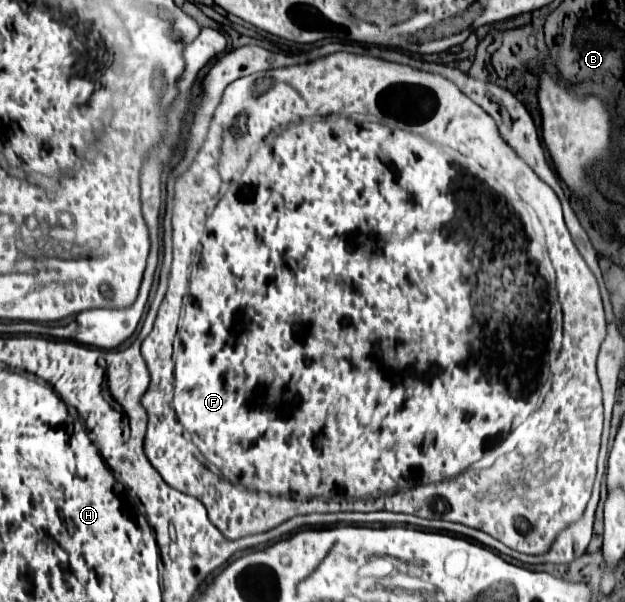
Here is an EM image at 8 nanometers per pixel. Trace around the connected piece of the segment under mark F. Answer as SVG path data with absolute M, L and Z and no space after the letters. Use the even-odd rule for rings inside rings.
M332 53L332 55L326 55L326 57L320 57L320 59L316 59L316 61L312 61L312 63L302 63L302 65L292 65L292 67L278 67L278 69L268 69L268 71L260 71L260 73L254 73L254 75L248 75L248 76L246 76L246 77L242 77L242 79L238 79L238 81L234 81L234 83L230 83L230 85L228 85L228 87L226 87L226 91L224 91L224 97L222 97L222 103L220 103L220 107L218 107L218 109L216 109L216 115L214 115L214 117L213 117L213 119L212 119L212 121L211 121L211 124L210 124L210 127L209 127L209 130L208 130L208 134L207 134L207 138L206 138L206 141L205 141L205 143L204 143L204 144L203 144L203 146L202 146L202 149L200 149L200 153L198 153L198 155L196 155L196 159L194 159L194 163L192 163L192 167L190 167L190 169L188 169L188 171L186 171L186 173L184 173L184 175L180 175L180 177L178 177L178 181L176 181L176 195L174 195L174 215L172 215L172 228L173 228L173 235L172 235L172 238L173 238L173 260L172 260L172 265L171 265L171 271L170 271L170 274L169 274L169 279L168 279L168 289L167 289L167 292L166 292L166 297L164 297L164 299L163 299L163 301L162 301L162 303L161 303L161 305L160 305L160 311L158 311L158 313L157 313L157 317L156 317L156 323L154 323L154 329L152 329L152 333L150 333L150 335L148 335L148 337L146 337L146 339L144 339L144 343L142 343L142 355L144 355L144 359L146 359L146 365L148 365L148 369L150 369L150 377L152 377L152 383L150 383L150 389L148 389L148 391L146 391L146 393L144 393L144 397L142 397L142 405L144 405L144 407L146 407L146 411L148 411L148 417L150 417L150 421L148 421L148 433L146 433L146 441L144 441L144 451L146 451L146 457L148 457L148 459L150 459L150 463L152 463L152 465L154 465L154 469L156 469L156 471L158 471L158 473L160 473L160 475L162 475L162 479L164 479L164 481L166 481L166 483L168 483L168 485L170 485L170 487L174 487L174 489L178 489L178 491L182 491L182 493L186 493L186 495L192 495L192 497L196 497L196 499L200 499L200 501L202 501L202 505L204 505L204 507L206 507L206 511L208 511L208 517L210 517L210 521L212 521L212 523L214 523L214 525L216 525L216 527L218 527L218 529L220 529L220 533L224 533L224 535L226 535L226 537L228 537L228 539L240 539L240 537L244 537L244 535L254 535L254 533L264 533L264 531L268 531L268 529L272 529L272 527L276 527L276 525L280 525L280 523L284 523L284 521L286 521L286 519L290 519L290 517L296 517L296 515L306 515L306 514L310 514L310 513L330 513L330 511L380 511L380 509L386 509L386 511L396 511L396 513L412 513L412 515L418 515L418 517L424 517L424 519L442 519L442 521L454 521L454 523L462 523L462 525L466 525L466 527L472 527L472 529L480 529L480 531L484 531L484 533L488 533L488 535L492 535L492 537L494 537L494 539L498 539L498 541L502 541L502 543L504 543L504 545L506 545L506 547L510 547L510 549L514 549L514 551L520 551L520 553L528 553L528 555L538 555L538 553L544 553L544 551L546 551L546 549L548 549L548 547L550 547L550 545L552 545L552 539L554 539L554 537L556 537L556 535L558 535L558 533L560 533L560 531L562 531L562 529L564 529L564 527L566 527L566 523L574 523L574 521L576 521L576 519L580 519L580 515L582 515L582 513L584 513L584 507L586 507L586 506L587 506L587 503L588 503L588 499L590 499L590 495L591 495L591 492L592 492L592 488L593 488L593 485L594 485L594 481L595 481L595 477L596 477L596 472L597 472L597 459L598 459L598 455L599 455L599 451L600 451L600 446L601 446L601 436L602 436L602 432L603 432L603 431L602 431L602 429L603 429L603 426L604 426L604 407L603 407L603 394L602 394L602 389L601 389L601 385L600 385L600 382L599 382L599 379L598 379L598 376L597 376L597 373L596 373L596 365L597 365L597 358L598 358L598 349L600 349L600 343L602 343L602 341L604 341L604 337L606 337L606 319L604 319L604 307L602 307L602 299L600 299L600 289L598 289L598 283L596 283L596 277L594 277L594 275L592 275L592 271L590 271L590 269L588 269L588 265L586 265L586 263L584 263L584 259L582 259L582 255L580 255L580 253L578 253L578 249L576 249L576 245L574 245L574 243L572 243L572 237L570 237L570 233L568 233L568 229L566 229L566 223L564 223L564 217L562 217L562 209L560 209L560 203L558 203L558 199L556 199L556 193L554 193L554 191L552 191L552 189L550 189L550 187L548 187L548 185L546 185L546 183L544 183L544 181L540 181L540 179L538 179L538 177L536 177L536 175L534 175L534 173L532 173L532 169L530 169L530 167L526 167L526 165L524 165L524 161L520 161L520 159L516 159L516 153L514 153L514 151L512 151L512 149L510 149L510 147L508 147L508 145L506 145L506 143L504 143L504 141L502 141L502 137L500 137L500 133L498 133L498 128L497 128L497 125L496 125L496 123L494 123L494 119L492 119L492 117L488 117L488 113L484 113L484 111L482 111L482 109L480 109L480 107L478 107L478 105L476 105L476 103L474 103L474 101L472 101L472 99L466 99L466 95L464 95L464 93L462 93L462 91L460 91L460 89L458 89L458 87L456 87L456 85L454 85L454 83L452 83L452 81L448 81L448 79L446 79L446 77L442 77L442 75L438 75L438 73L430 73L430 71L422 71L422 69L414 69L414 67L410 67L410 65L402 65L402 63L392 63L392 61L384 61L384 59L378 59L378 57L368 57L368 55L354 55L354 53L350 53L350 55L348 55L348 53ZM288 115L312 115L312 119L308 119L308 117L304 117L304 119L302 119L302 121L300 121L300 123L288 123L288 125L286 125L286 119L288 119ZM450 219L452 219L452 239L468 239L468 243L452 243L452 241L448 241L448 239L446 239L446 237L442 237L442 233L440 233L440 229L442 229L442 225L444 225L444 223L448 223L448 221L450 221ZM468 245L470 245L470 247L472 247L472 259L476 259L476 261L474 261L474 267L476 267L476 279L474 279L474 285L476 285L476 287L474 287L474 293L472 293L472 287L470 287L470 283L468 283L468 277L470 277L470 275L472 275L472 271L474 271L474 267L472 267L472 261L470 261L470 255L468 255ZM502 245L510 245L510 251L502 251ZM538 272L539 272L539 274L540 274L540 275L541 275L541 276L542 276L542 277L543 277L543 278L544 278L544 279L547 279L547 277L548 277L548 276L549 276L549 275L550 275L550 274L556 274L556 276L555 276L555 278L554 278L554 279L556 279L556 282L555 282L555 285L556 285L556 290L557 290L557 293L558 293L558 301L559 301L559 302L560 302L560 304L561 304L561 309L562 309L562 314L563 314L563 338L564 338L564 339L563 339L563 342L562 342L562 347L561 347L561 349L560 349L560 351L559 351L559 353L558 353L558 355L557 355L557 356L558 356L558 357L557 357L557 359L556 359L556 361L555 361L555 362L554 362L554 363L556 363L556 369L554 369L554 373L552 373L552 375L550 375L550 365L549 365L549 366L546 366L546 365L548 365L548 355L542 355L542 349L540 349L540 345L538 345L538 349L536 349L536 347L534 347L534 345L530 345L530 343L548 343L548 351L550 351L550 337L552 337L552 329L550 329L550 303L548 303L548 285L546 285L546 281L544 281L544 279L542 279L542 277L540 277L540 275L538 275ZM376 493L384 493L384 497L380 497L380 499L366 499L366 497L370 497L370 495L376 495Z

